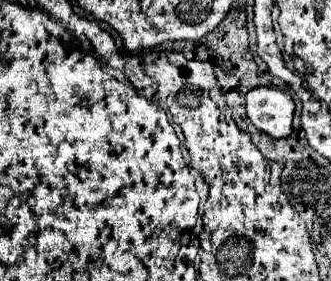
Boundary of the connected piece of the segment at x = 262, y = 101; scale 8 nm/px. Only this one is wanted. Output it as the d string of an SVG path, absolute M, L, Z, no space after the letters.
M256 87L248 91L246 111L250 121L272 137L288 137L292 133L294 101L280 89Z

